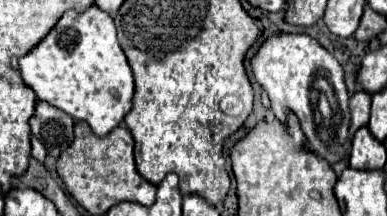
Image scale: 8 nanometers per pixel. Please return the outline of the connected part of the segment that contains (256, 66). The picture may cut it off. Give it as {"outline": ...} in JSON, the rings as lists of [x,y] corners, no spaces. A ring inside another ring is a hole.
{"outline":[[[274,34],[268,36],[250,60],[252,76],[268,92],[274,114],[284,120],[284,112],[292,110],[308,138],[310,150],[318,152],[330,164],[348,158],[342,148],[350,126],[348,92],[340,62],[308,34]]]}

